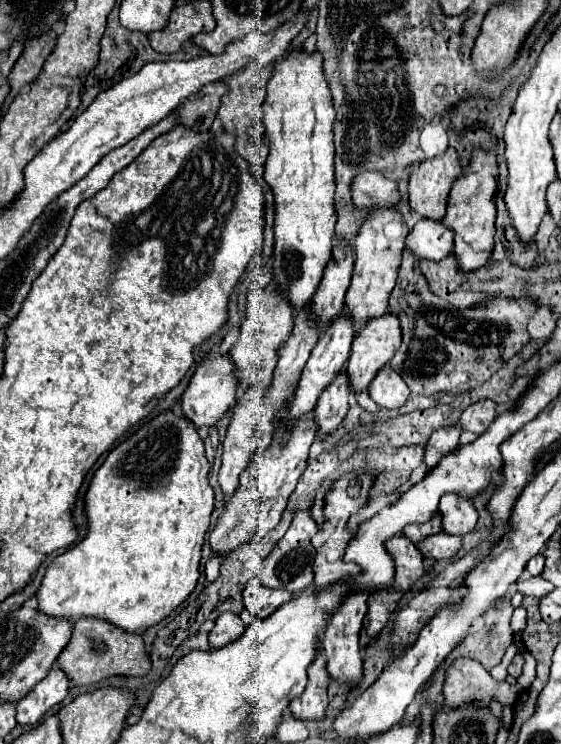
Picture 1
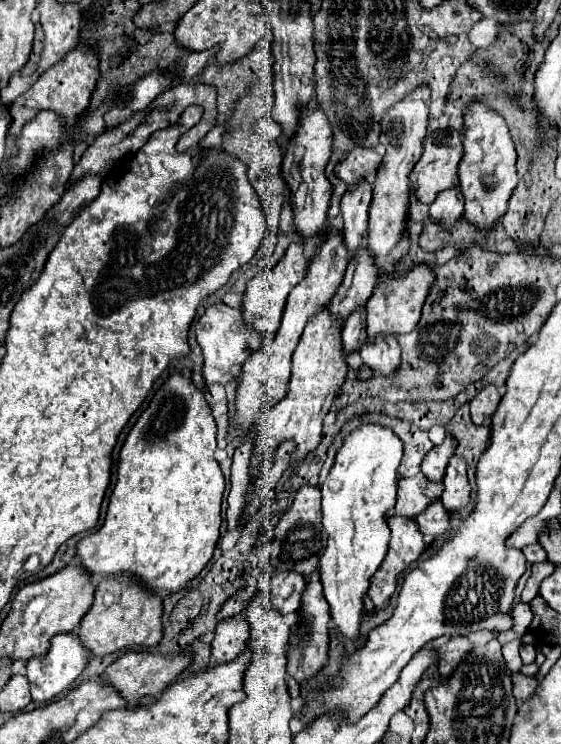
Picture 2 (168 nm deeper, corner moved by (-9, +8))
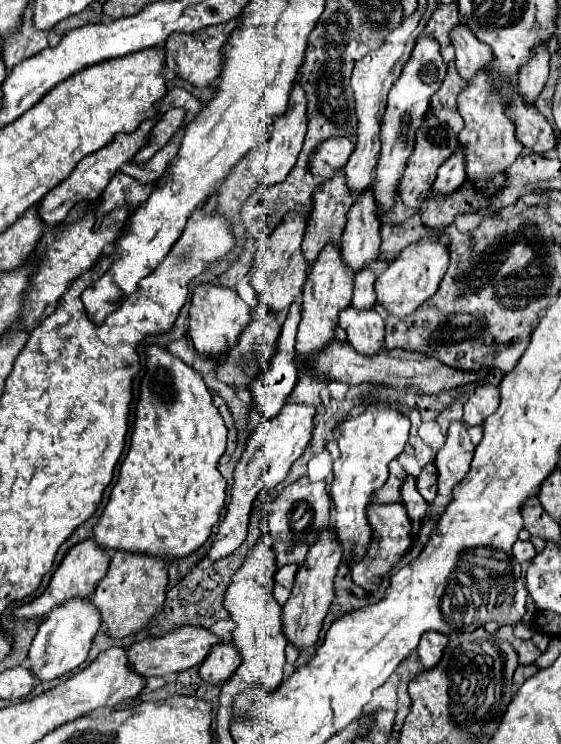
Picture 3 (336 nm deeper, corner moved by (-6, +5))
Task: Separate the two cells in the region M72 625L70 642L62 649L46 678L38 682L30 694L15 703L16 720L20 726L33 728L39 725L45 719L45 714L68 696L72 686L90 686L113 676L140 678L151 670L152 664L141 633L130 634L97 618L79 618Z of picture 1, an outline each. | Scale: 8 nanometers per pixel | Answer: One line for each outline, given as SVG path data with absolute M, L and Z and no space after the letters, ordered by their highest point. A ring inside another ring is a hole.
M79 618L72 625L70 642L62 649L54 665L66 674L69 687L90 686L113 676L140 678L148 675L152 664L141 633L130 634L97 618Z
M52 667L46 678L38 682L30 694L15 703L17 723L26 728L39 725L45 719L45 714L68 696L69 688L66 674Z

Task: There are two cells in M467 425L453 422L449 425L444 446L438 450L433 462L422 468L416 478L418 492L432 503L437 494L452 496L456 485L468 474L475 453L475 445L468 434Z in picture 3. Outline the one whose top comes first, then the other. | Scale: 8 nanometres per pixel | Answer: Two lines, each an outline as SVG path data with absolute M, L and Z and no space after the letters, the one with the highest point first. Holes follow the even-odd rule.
M453 422L449 425L444 446L438 450L433 463L438 472L437 494L452 496L456 485L468 474L475 453L475 445L467 425Z
M430 462L422 468L422 472L416 478L418 492L428 501L428 504L435 500L434 498L437 495L437 482L438 472L436 466L433 462Z

